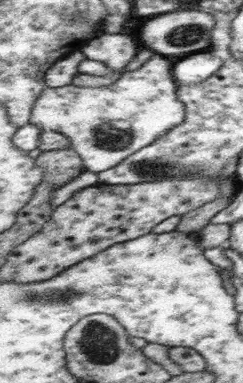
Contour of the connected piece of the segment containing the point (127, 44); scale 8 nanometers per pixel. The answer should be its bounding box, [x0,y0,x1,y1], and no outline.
[81,33,136,72]

